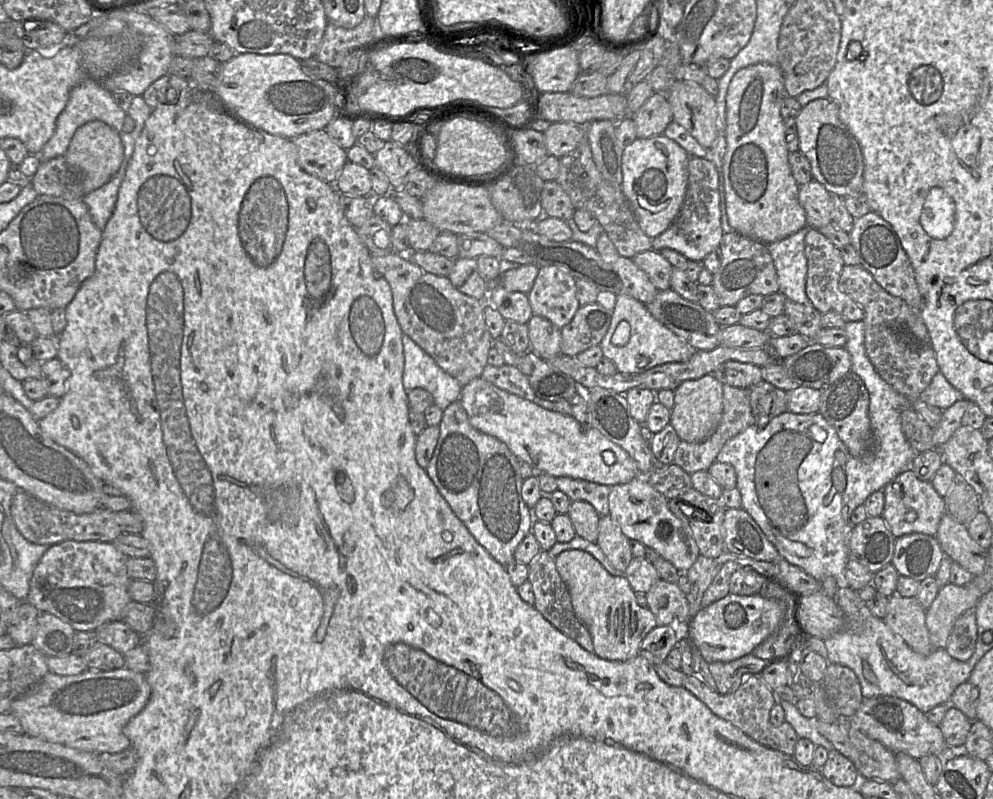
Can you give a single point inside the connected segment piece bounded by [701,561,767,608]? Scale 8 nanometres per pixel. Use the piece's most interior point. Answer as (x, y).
(731, 578)

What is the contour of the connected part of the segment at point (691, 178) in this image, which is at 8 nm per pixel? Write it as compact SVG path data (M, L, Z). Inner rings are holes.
M690 156L688 161L688 183L683 204L670 226L659 236L653 238L652 249L675 250L690 261L703 259L720 246L723 237L721 226L719 176L714 163L705 158Z

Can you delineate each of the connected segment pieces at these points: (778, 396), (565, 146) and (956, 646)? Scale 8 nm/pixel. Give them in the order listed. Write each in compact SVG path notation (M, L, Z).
M762 380L749 388L750 405L758 426L765 426L772 418L788 411L787 392Z
M551 123L543 132L548 155L561 158L574 151L586 137L586 126L574 123Z
M969 609L956 620L949 636L946 650L951 657L966 661L974 653L976 641L976 613L974 609Z

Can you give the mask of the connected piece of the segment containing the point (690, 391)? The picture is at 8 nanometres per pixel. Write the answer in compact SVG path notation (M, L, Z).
M712 374L699 379L686 380L674 390L674 407L670 424L680 440L701 443L716 431L723 414L723 384Z

